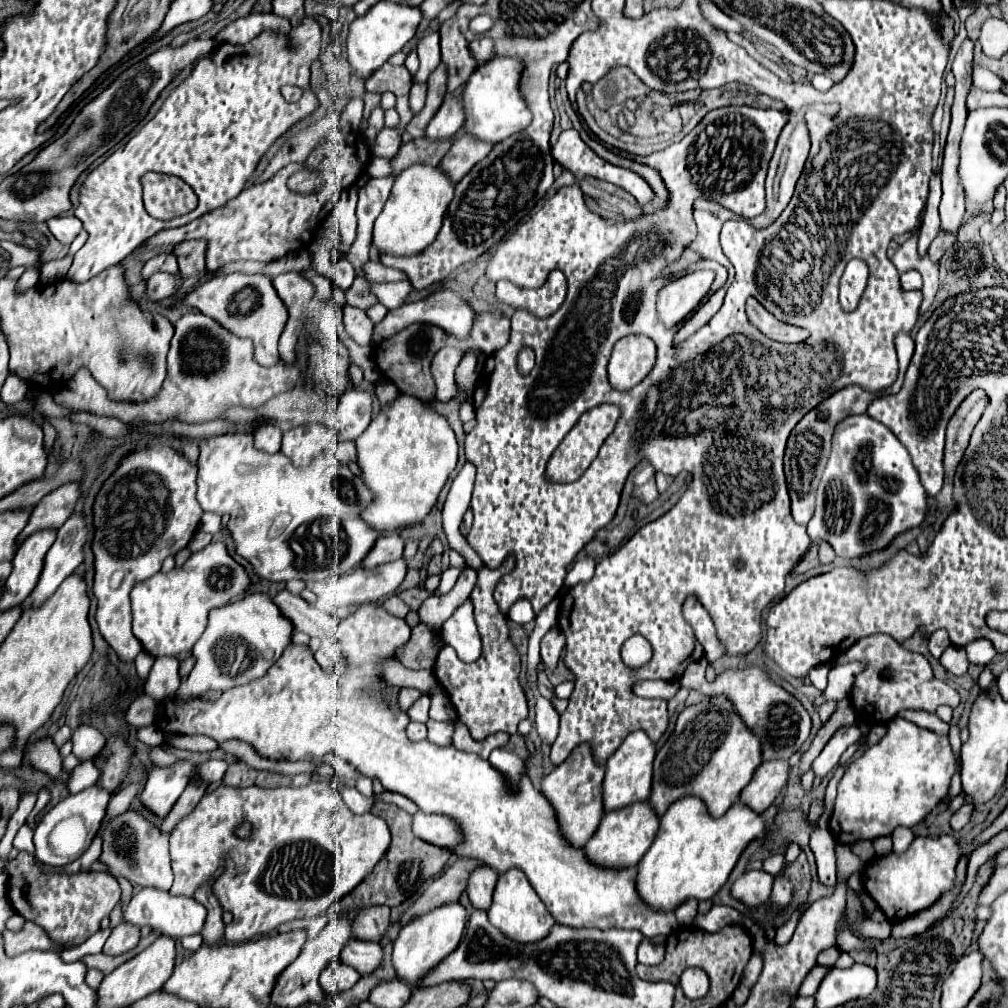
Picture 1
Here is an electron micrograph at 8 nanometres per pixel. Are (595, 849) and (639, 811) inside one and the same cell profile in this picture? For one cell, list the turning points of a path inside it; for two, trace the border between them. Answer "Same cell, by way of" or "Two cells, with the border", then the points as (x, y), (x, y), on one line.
Same cell, by way of (621, 835)

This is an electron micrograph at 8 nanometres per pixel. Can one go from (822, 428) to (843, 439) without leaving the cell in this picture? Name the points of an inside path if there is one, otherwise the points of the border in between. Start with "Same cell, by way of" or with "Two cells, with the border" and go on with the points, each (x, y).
Two cells, with the border (814, 513), (817, 487), (829, 460), (831, 439), (836, 426), (844, 418), (866, 413)

